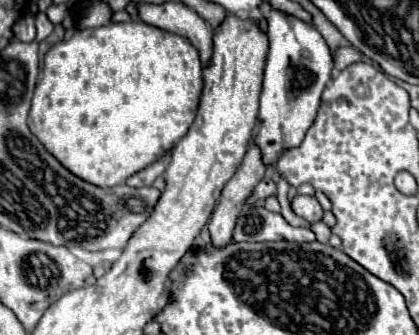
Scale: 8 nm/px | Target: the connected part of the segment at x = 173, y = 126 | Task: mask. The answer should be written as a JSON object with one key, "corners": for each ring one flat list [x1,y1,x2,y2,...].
{"corners":[[143,21,113,23,113,25,105,25,105,27,97,27,97,29,79,29,69,41,59,41,47,51,47,55,43,59,41,81,35,87,35,95,33,95,31,109,29,109,29,129,43,143,43,147,55,159,59,159,59,163,63,163,63,167,67,167,73,175,77,175,79,179,93,183,97,187,115,187,119,183,125,183,127,177,131,177,133,173,155,163,155,159,163,157,189,131,191,123,195,121,195,111,199,107,199,95,203,89,201,71,203,71,203,65,199,61,199,53,195,51,195,47,191,43,187,43,183,37,173,35,169,31,159,31,157,27,147,25]]}

